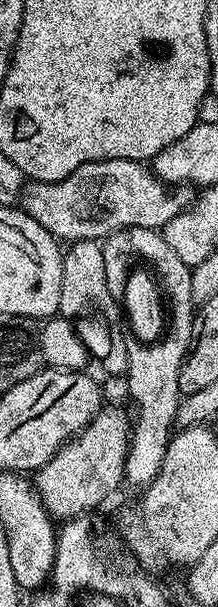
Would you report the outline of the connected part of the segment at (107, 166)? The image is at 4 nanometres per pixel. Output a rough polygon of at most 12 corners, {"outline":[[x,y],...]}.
{"outline":[[140,160],[29,182],[19,207],[61,242],[164,229],[191,203]]}

